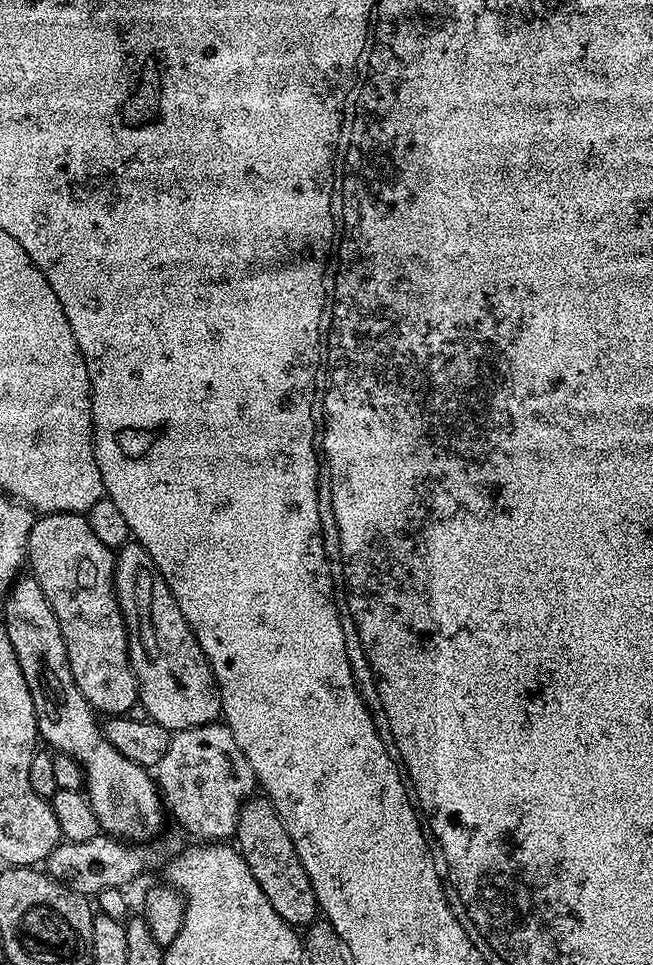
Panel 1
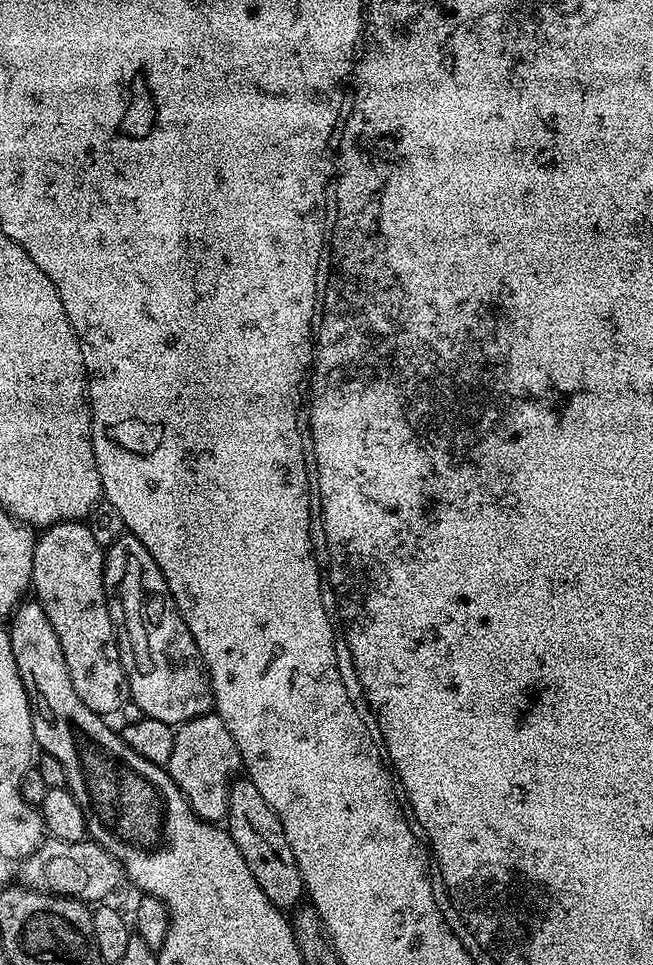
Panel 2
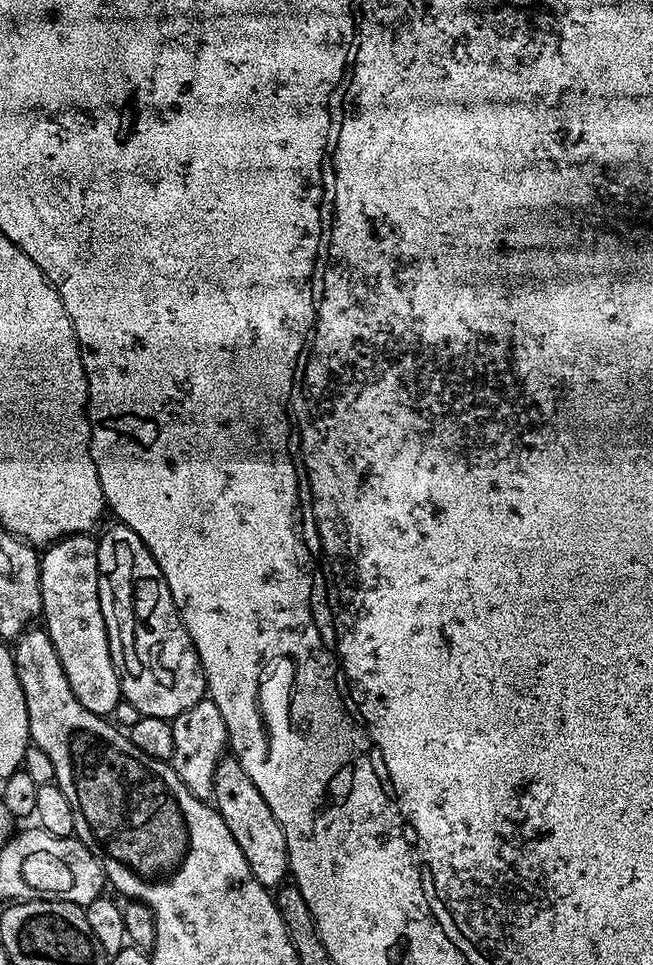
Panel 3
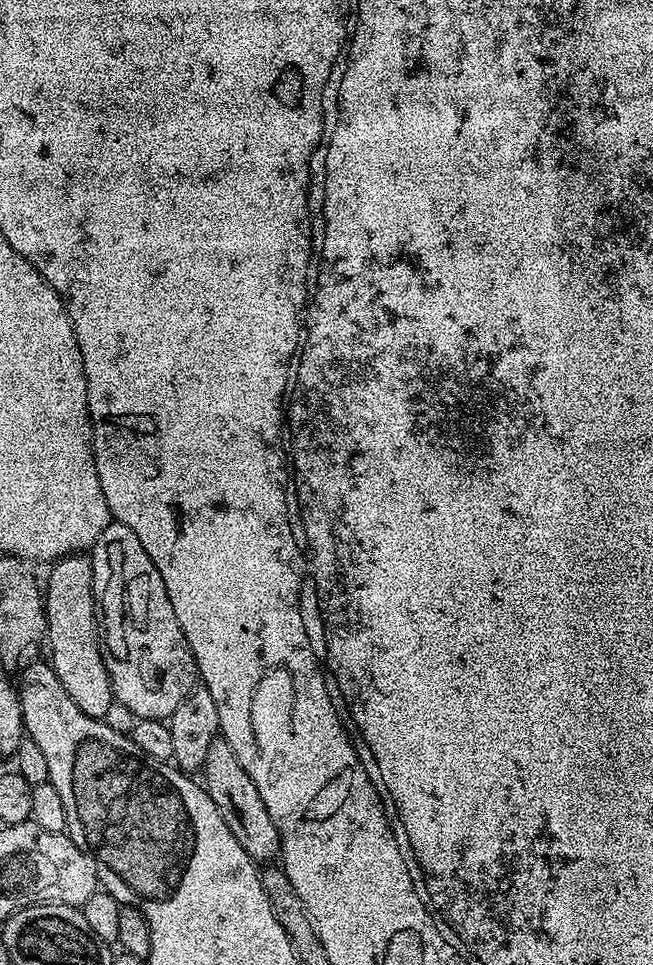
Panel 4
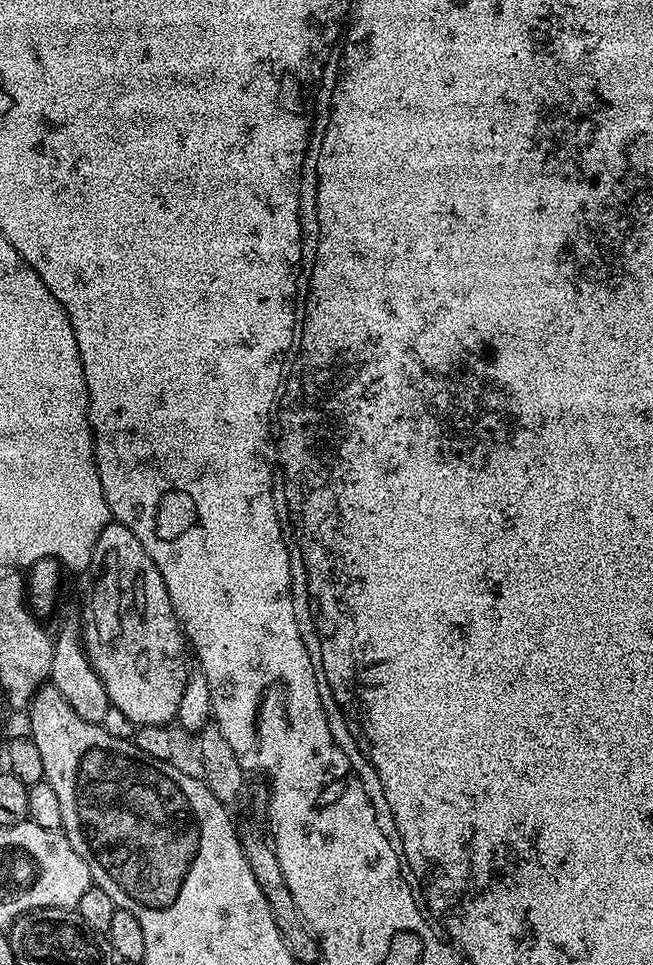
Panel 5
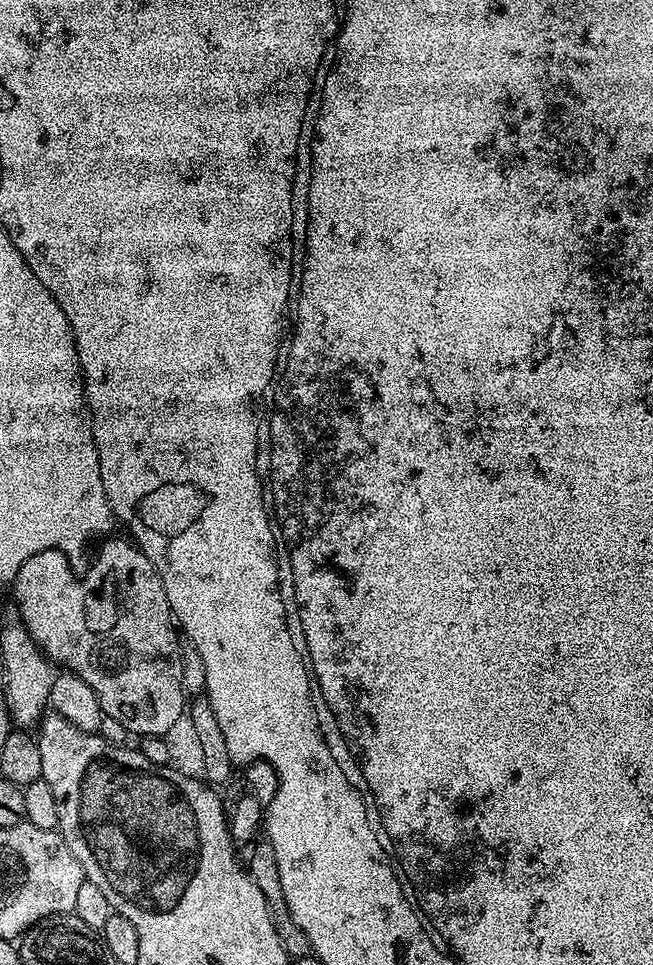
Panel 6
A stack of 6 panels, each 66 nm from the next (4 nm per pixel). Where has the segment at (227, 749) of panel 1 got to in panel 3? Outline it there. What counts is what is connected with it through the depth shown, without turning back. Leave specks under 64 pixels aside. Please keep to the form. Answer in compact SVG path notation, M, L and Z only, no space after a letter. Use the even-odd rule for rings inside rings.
M205 698L182 710L182 714L171 717L170 723L174 730L174 754L170 761L172 769L199 800L211 801L214 770L228 748L228 731L226 722L222 722L222 710L218 710L210 698Z

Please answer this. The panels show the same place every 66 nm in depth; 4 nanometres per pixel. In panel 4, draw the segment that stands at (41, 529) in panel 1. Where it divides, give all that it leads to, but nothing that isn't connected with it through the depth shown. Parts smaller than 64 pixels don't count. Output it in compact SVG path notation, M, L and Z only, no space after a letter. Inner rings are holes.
M87 555L64 556L51 565L52 573L43 589L44 612L48 616L46 645L54 674L70 694L70 699L90 718L103 720L114 699L108 665L102 651L102 636L98 631L98 605L92 588L92 562Z

